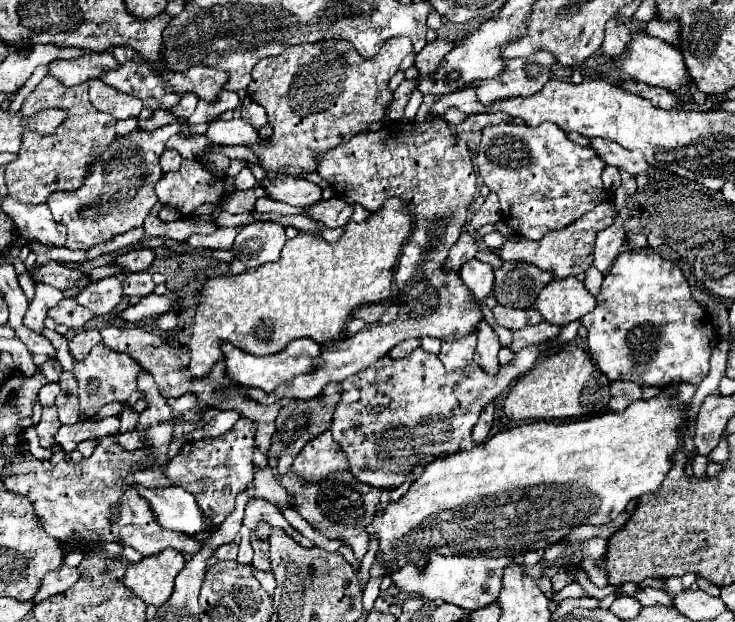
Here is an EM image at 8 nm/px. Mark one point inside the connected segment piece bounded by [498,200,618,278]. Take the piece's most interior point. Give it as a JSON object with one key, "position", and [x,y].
{"position":[568,252]}

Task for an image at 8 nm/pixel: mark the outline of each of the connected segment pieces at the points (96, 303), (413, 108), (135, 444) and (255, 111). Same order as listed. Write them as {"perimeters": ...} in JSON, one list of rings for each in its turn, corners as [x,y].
{"perimeters":[[[[102,278],[82,290],[76,300],[78,304],[90,308],[94,316],[110,314],[122,300],[122,282],[118,278]]],[[[414,90],[413,94],[410,96],[409,102],[406,105],[403,113],[402,121],[404,122],[413,122],[414,117],[422,104],[422,95],[419,95],[416,90]]],[[[134,430],[134,432],[130,432],[130,434],[120,434],[120,436],[118,436],[118,442],[120,442],[120,446],[122,446],[124,450],[136,450],[136,448],[144,448],[144,446],[146,446],[144,434],[138,432],[138,430]]],[[[244,100],[244,102],[242,102],[242,106],[240,106],[240,118],[242,118],[244,122],[252,124],[256,130],[268,124],[266,110],[264,110],[260,104],[252,102],[252,100]]]]}

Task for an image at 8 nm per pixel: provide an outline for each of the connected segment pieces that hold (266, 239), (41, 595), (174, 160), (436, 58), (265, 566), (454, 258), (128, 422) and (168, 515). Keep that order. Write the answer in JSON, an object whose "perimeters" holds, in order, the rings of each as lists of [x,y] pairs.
{"perimeters":[[[[254,222],[244,226],[236,236],[232,252],[246,266],[246,270],[256,270],[266,262],[276,262],[284,242],[284,226],[276,222]]],[[[62,566],[60,570],[54,570],[54,572],[48,572],[44,576],[44,582],[40,582],[40,590],[36,592],[36,596],[32,598],[34,604],[54,596],[54,594],[60,594],[64,590],[68,590],[76,580],[80,578],[78,570],[76,568],[70,568],[70,566]]],[[[164,150],[164,154],[160,156],[160,168],[162,168],[164,172],[178,170],[178,168],[180,168],[180,162],[182,162],[182,156],[180,156],[180,152],[176,152],[176,150]]],[[[436,40],[432,44],[426,44],[424,50],[420,50],[416,54],[416,62],[414,66],[418,68],[418,72],[424,72],[426,76],[428,74],[434,74],[436,68],[440,66],[442,58],[454,48],[454,42],[446,42],[446,40]]],[[[252,534],[252,548],[254,548],[254,560],[252,566],[264,572],[272,572],[272,564],[270,564],[270,556],[268,556],[268,542],[256,538],[256,534]]],[[[462,232],[462,236],[458,238],[458,242],[452,246],[448,260],[444,262],[444,270],[460,272],[462,264],[474,258],[474,252],[476,252],[474,236],[472,236],[472,234],[468,234],[468,232]]],[[[124,408],[120,416],[122,416],[122,432],[134,430],[134,428],[138,426],[138,418],[140,418],[140,412],[136,412],[134,408]]],[[[138,486],[138,492],[150,502],[158,524],[168,530],[192,536],[198,532],[206,532],[212,524],[200,510],[200,506],[196,506],[192,494],[188,494],[180,486],[170,486],[170,488]]]]}

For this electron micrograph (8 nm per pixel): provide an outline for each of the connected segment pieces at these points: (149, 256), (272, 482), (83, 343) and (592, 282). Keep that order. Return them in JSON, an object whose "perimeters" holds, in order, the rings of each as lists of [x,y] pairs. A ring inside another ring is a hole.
{"perimeters":[[[[140,248],[140,250],[132,250],[132,252],[126,252],[126,254],[118,256],[116,264],[120,264],[124,274],[128,274],[128,272],[146,270],[152,264],[152,260],[154,260],[154,252],[148,250],[148,248]]],[[[254,466],[254,482],[252,482],[252,494],[256,498],[264,498],[274,506],[286,506],[292,508],[292,498],[288,498],[288,492],[280,482],[276,482],[272,468],[258,468]]],[[[80,330],[80,332],[76,332],[74,338],[70,340],[68,350],[70,350],[72,358],[74,358],[76,362],[80,362],[80,360],[84,360],[84,358],[90,354],[92,346],[96,346],[100,340],[102,340],[102,338],[100,338],[100,332],[98,332],[98,330]]],[[[590,268],[590,270],[586,272],[586,278],[584,278],[584,286],[586,286],[586,290],[588,290],[590,294],[596,296],[596,294],[600,292],[602,278],[604,278],[604,274],[600,274],[596,268]]]]}

